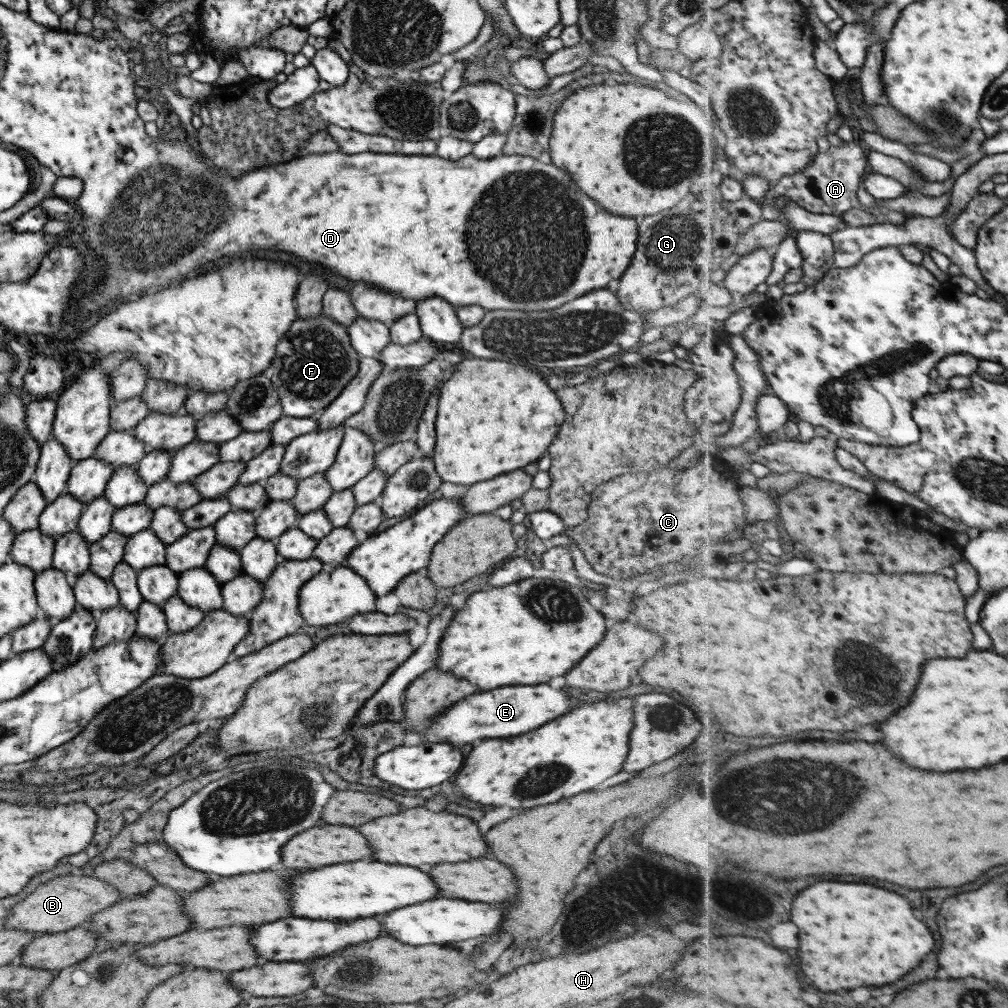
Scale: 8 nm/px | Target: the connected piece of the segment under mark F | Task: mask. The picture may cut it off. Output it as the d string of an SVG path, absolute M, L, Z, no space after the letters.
M321 313L321 318L295 320L285 333L287 340L277 342L275 360L267 372L277 393L282 414L290 418L308 418L316 410L324 409L355 376L358 354L353 350L342 326Z

